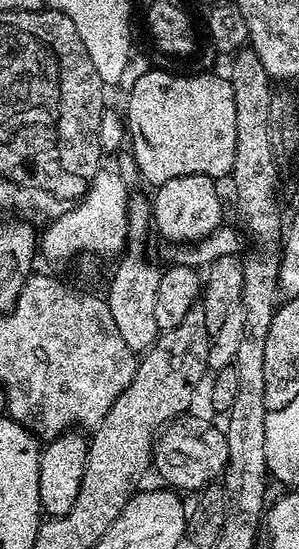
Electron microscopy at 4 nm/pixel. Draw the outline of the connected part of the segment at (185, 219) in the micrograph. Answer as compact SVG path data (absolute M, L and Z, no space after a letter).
M182 175L158 186L156 197L151 198L155 232L160 232L168 243L191 243L219 229L225 217L216 185L217 182L206 175Z

